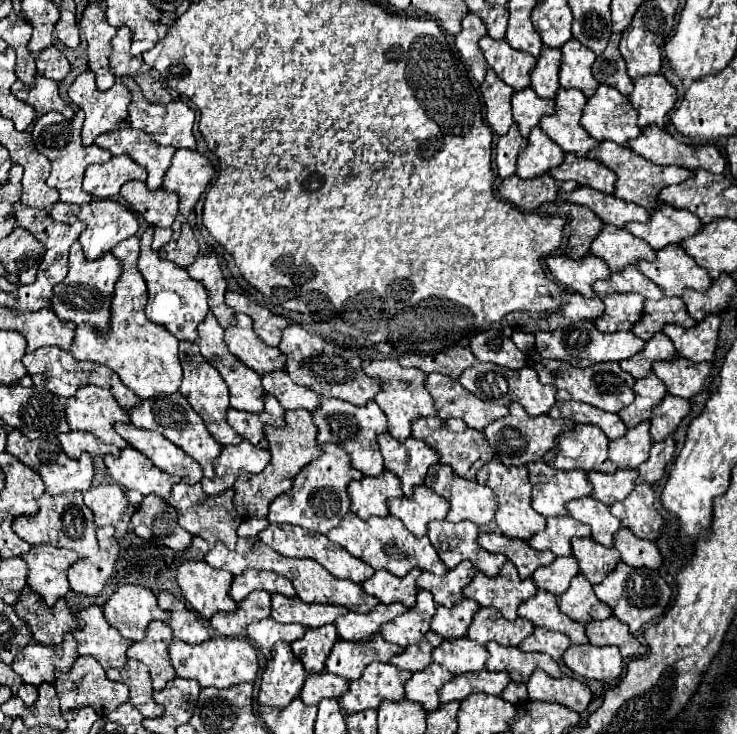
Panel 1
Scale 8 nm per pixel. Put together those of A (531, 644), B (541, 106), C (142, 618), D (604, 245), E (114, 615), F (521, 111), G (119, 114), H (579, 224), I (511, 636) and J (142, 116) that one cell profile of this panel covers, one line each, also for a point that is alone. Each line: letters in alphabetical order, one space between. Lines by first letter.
A
B F
C E
D
G
H
I
J

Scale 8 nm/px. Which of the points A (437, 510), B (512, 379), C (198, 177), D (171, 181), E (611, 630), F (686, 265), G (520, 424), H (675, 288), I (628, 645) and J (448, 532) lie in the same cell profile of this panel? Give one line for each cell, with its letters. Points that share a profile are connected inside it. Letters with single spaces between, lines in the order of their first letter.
A
B
C D
E I
F H
G
J

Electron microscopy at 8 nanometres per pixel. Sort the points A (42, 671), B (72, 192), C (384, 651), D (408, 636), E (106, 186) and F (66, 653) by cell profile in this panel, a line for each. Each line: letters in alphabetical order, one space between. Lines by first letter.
A F
B
C
D
E

